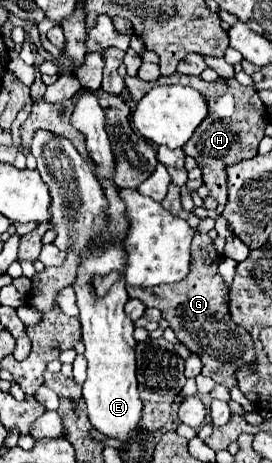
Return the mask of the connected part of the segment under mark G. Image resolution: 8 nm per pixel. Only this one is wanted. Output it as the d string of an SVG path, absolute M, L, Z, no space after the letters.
M196 235L194 237L194 259L192 269L186 275L184 281L172 283L172 285L158 285L154 289L138 289L138 287L126 287L130 297L140 299L146 307L156 307L162 311L164 319L170 323L170 327L176 331L176 337L180 343L184 343L190 353L198 353L202 357L202 375L212 377L216 383L222 383L224 387L236 385L234 373L240 367L252 367L256 353L250 339L250 333L242 327L238 327L228 313L226 307L226 287L218 273L220 255L214 249L214 243L208 235Z

